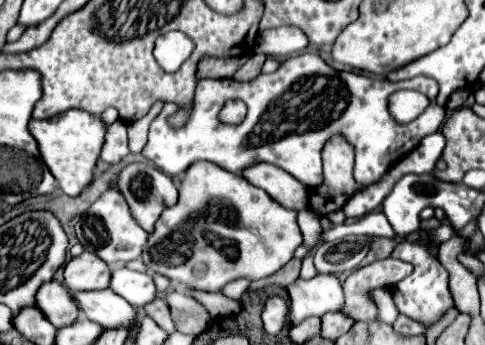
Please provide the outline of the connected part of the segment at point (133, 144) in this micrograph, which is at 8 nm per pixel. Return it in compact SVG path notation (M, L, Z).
M156 102L144 118L140 118L140 120L136 120L136 122L130 122L130 124L128 124L130 150L132 150L134 154L142 152L144 144L148 142L148 130L150 130L150 124L152 124L152 120L158 116L158 112L162 110L162 106L164 106L162 102Z

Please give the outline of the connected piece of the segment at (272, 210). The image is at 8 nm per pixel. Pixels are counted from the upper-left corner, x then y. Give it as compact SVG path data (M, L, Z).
M196 162L192 164L180 182L178 204L166 208L148 238L142 252L142 262L150 274L162 274L174 282L182 282L196 290L218 292L236 278L260 280L278 272L302 244L302 234L296 222L296 210L288 210L272 200L260 188L254 188L242 174L224 172L216 164Z

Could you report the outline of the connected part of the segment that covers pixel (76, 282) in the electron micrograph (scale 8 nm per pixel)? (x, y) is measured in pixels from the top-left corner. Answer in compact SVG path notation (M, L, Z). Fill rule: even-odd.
M90 252L72 258L64 270L64 282L72 292L104 290L110 284L110 276L112 276L110 266Z

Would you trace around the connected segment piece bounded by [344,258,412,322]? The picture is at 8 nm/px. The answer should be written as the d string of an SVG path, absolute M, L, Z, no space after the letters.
M386 258L376 260L372 264L366 264L352 272L344 280L344 294L346 294L346 306L344 312L356 320L376 320L376 306L368 300L370 288L384 288L394 282L400 282L412 272L412 264Z

